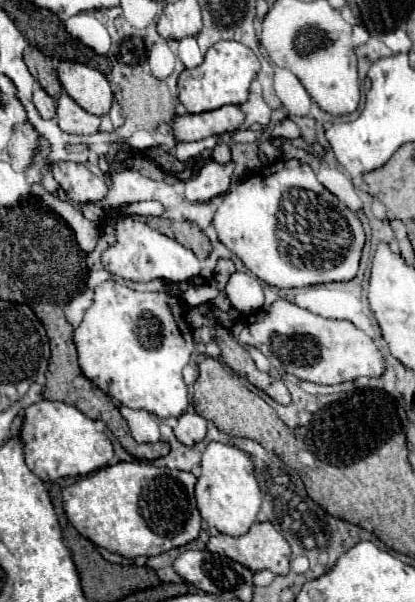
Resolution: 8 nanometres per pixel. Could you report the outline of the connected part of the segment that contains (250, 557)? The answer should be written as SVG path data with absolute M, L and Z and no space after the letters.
M258 522L254 524L248 534L232 538L226 534L216 534L210 536L208 540L208 550L216 552L220 556L228 556L236 562L240 562L242 566L250 568L250 570L270 570L274 574L288 574L288 560L290 560L290 546L284 540L284 536L280 532L276 532L276 528L270 522Z

